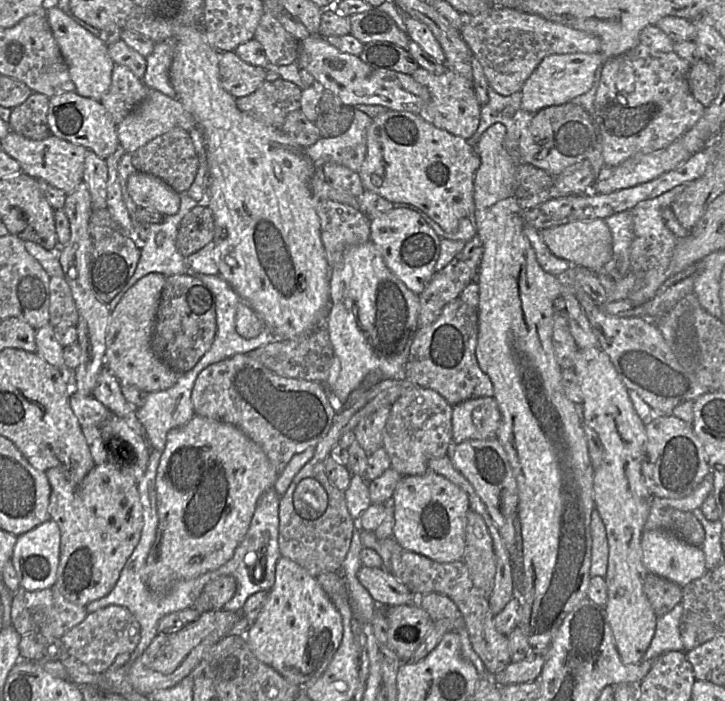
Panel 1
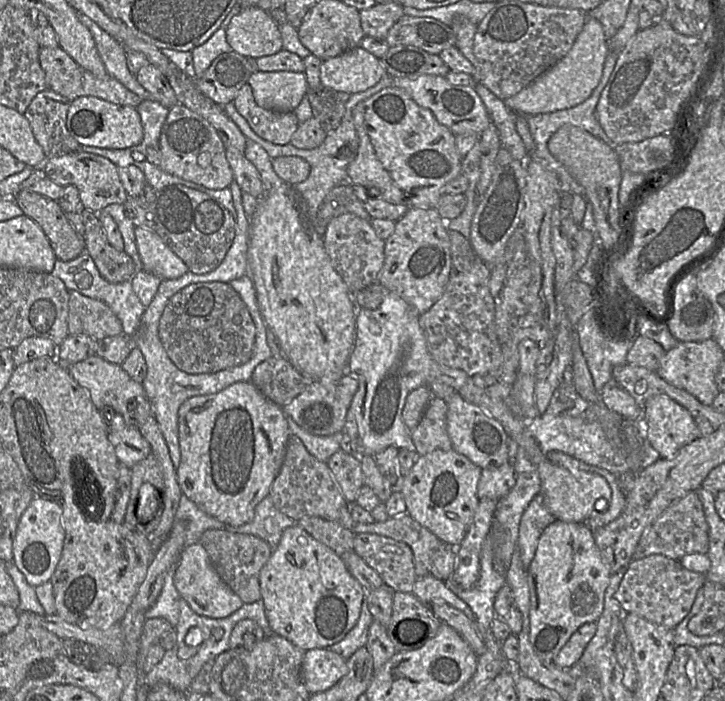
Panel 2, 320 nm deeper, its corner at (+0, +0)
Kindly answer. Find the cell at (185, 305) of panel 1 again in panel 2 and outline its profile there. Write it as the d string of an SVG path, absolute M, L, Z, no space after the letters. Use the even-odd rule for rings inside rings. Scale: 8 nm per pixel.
M224 282L189 284L167 302L159 320L159 338L172 362L189 374L215 373L248 362L255 324L240 295Z

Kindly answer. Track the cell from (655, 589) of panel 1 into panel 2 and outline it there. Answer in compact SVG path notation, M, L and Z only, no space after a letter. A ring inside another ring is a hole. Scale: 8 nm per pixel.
M662 554L633 559L620 582L615 598L624 614L635 613L673 630L690 612L698 590L707 580L704 574L686 569L679 560Z

